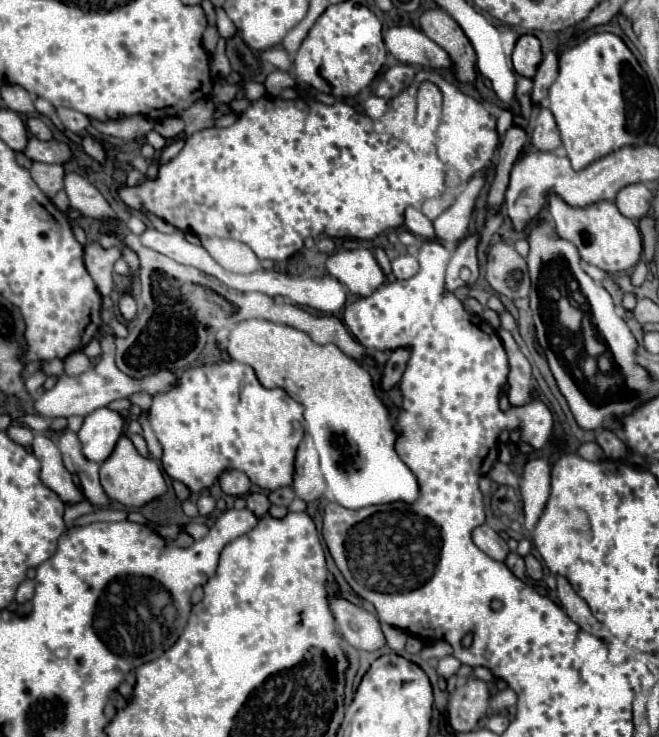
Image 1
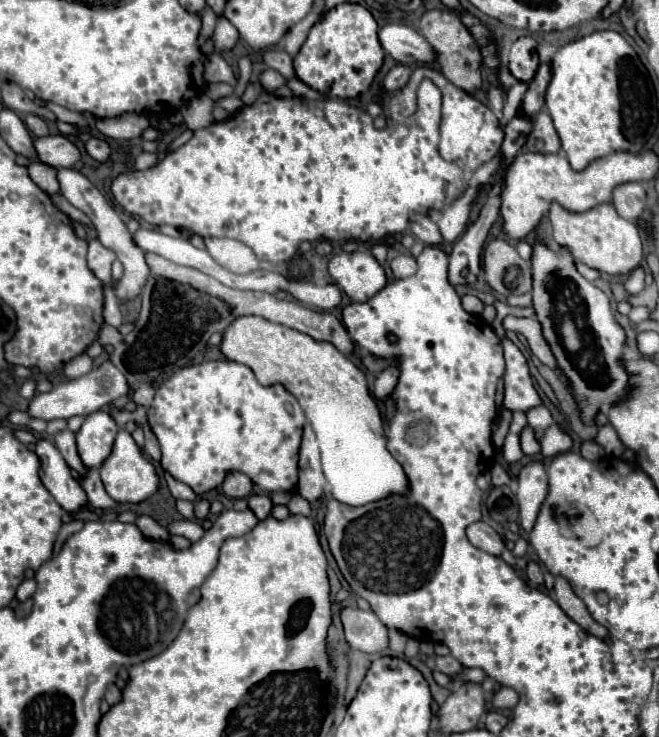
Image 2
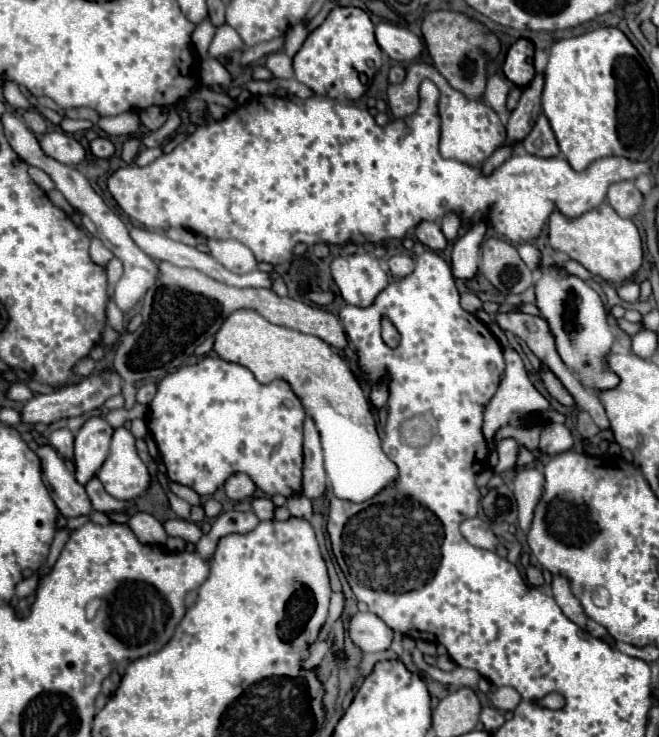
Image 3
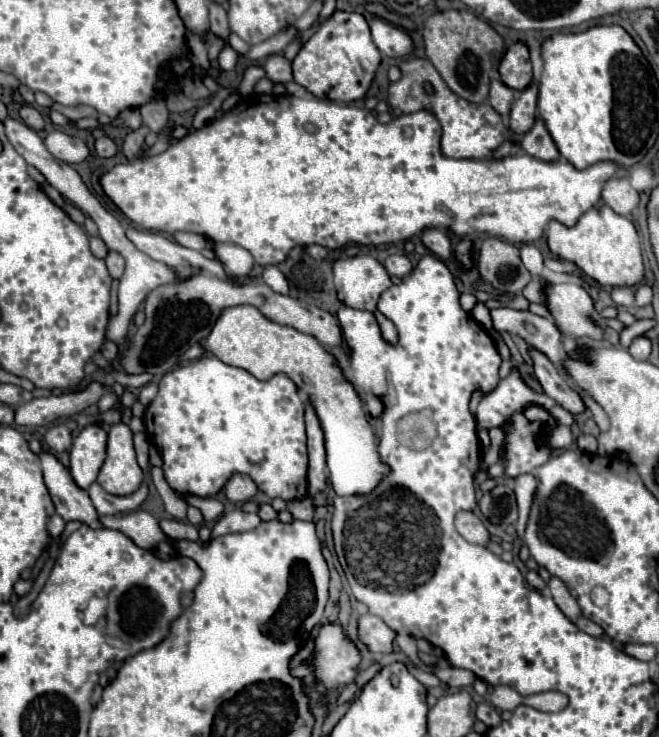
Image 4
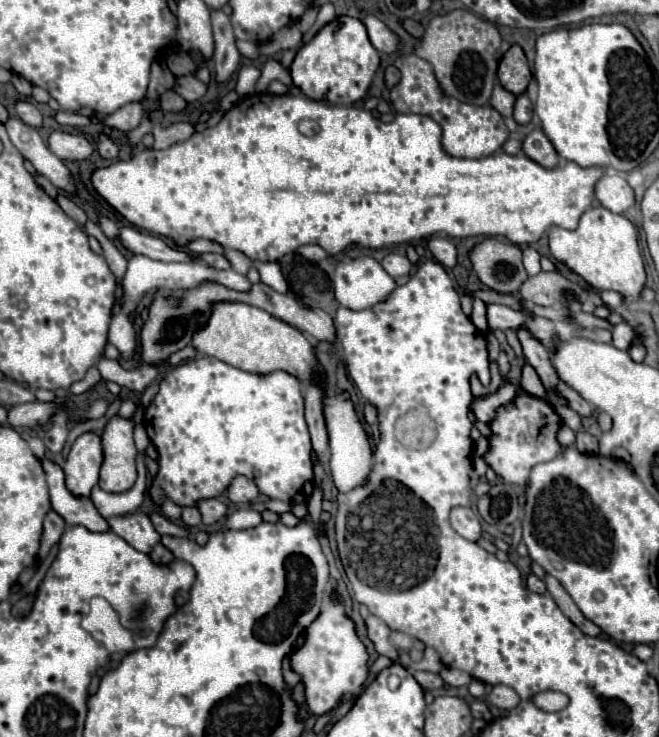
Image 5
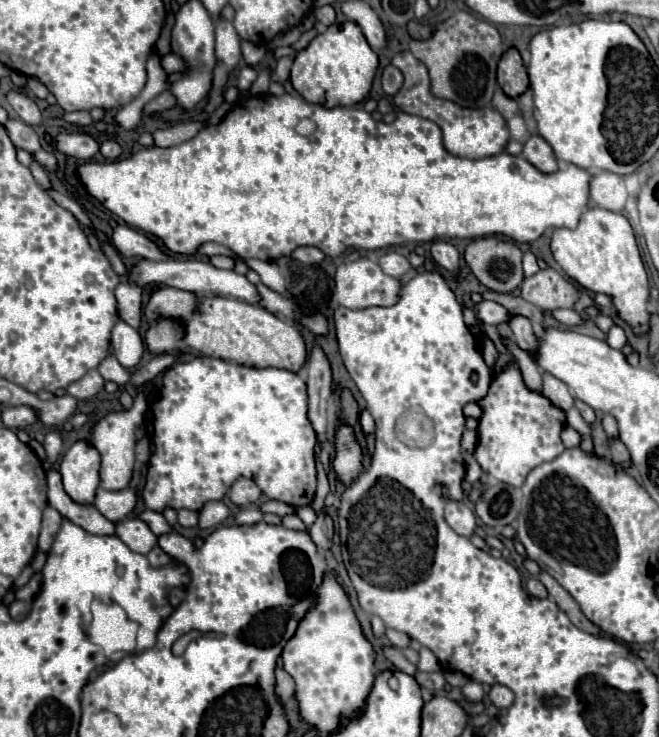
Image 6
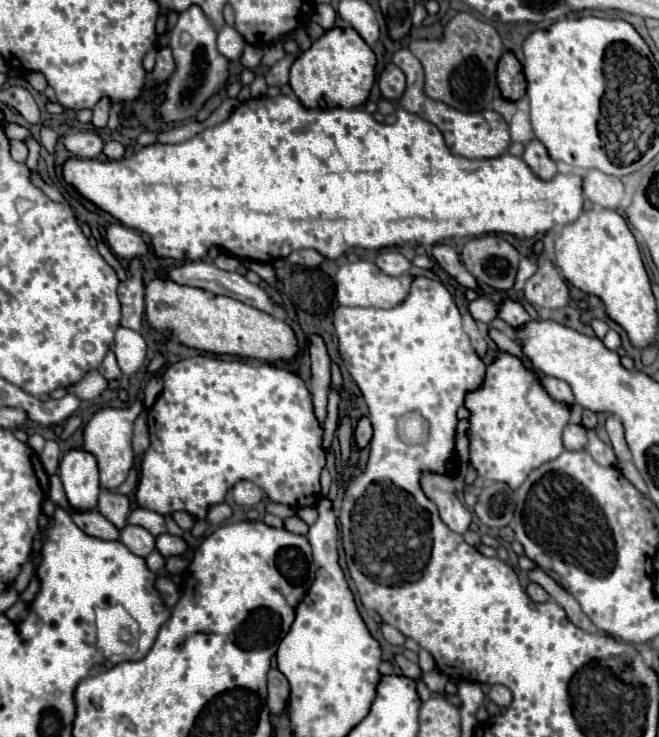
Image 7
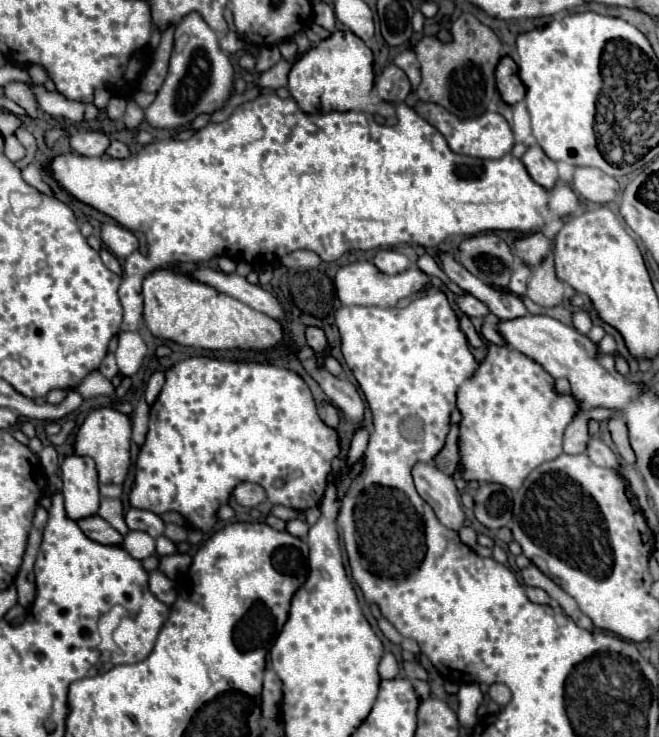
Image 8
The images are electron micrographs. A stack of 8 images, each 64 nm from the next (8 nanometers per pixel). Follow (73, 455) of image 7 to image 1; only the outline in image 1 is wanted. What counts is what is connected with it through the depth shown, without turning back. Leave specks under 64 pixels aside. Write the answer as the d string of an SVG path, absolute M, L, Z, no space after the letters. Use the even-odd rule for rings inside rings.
M98 408L88 414L78 432L82 454L92 462L102 464L110 456L116 440L122 436L122 426L124 418L114 410Z

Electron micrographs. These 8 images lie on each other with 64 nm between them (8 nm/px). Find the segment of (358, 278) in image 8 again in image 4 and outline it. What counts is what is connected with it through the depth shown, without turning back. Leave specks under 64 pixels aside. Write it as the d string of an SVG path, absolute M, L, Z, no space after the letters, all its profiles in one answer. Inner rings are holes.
M360 254L334 262L334 286L342 304L374 312L378 298L392 286L392 280L376 258Z

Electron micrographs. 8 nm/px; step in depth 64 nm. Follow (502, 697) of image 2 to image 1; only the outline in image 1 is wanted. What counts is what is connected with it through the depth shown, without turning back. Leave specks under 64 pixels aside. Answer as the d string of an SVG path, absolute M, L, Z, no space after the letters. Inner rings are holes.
M504 688L502 692L494 694L492 700L490 700L490 708L494 712L500 712L500 710L506 710L506 708L512 708L516 704L516 692L512 688Z

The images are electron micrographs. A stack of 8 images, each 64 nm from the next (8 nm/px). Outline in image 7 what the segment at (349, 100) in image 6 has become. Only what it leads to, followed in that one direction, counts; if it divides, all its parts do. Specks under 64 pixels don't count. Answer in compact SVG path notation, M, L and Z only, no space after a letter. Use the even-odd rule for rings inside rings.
M332 28L292 64L290 86L304 108L358 108L374 84L376 56L352 28Z

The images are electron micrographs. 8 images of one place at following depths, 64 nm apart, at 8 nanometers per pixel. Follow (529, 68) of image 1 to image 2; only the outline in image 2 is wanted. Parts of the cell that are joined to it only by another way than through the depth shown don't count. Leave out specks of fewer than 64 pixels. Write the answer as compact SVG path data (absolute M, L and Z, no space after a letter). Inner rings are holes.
M520 38L518 42L514 42L514 48L510 52L508 68L518 80L522 80L522 82L530 82L532 80L532 76L538 70L536 42L532 38Z

